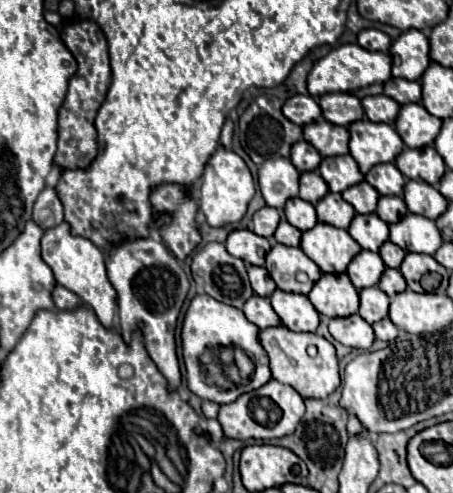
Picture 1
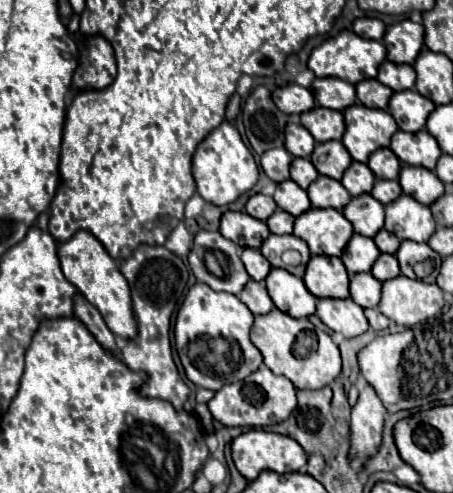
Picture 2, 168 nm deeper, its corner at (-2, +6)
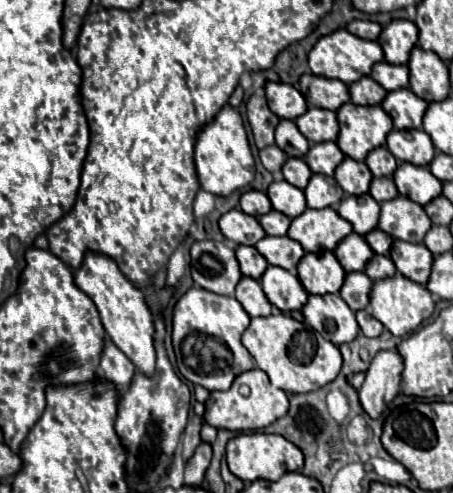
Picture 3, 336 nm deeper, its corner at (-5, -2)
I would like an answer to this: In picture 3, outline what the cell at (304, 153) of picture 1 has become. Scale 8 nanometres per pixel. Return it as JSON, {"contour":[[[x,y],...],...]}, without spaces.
{"contour":[[[281,120],[279,128],[275,128],[275,144],[287,154],[303,158],[309,150],[307,138],[299,132],[299,128],[291,120]]]}

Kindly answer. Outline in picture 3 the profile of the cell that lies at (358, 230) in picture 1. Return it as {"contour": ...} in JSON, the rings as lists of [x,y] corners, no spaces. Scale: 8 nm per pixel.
{"contour":[[[345,196],[337,210],[347,222],[351,222],[353,230],[361,236],[377,228],[379,222],[379,204],[369,196]]]}

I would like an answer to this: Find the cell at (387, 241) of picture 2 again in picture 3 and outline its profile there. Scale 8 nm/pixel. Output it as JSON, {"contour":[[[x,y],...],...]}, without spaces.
{"contour":[[[379,228],[367,232],[365,240],[367,240],[367,244],[371,246],[371,250],[373,250],[375,254],[389,254],[391,244],[393,244],[393,238],[387,236],[387,234],[385,234],[383,230],[379,230]]]}

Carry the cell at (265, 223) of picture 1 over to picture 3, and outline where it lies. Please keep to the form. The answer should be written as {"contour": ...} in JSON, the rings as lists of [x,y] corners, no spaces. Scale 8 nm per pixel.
{"contour":[[[247,190],[241,194],[241,200],[239,200],[239,206],[245,214],[251,214],[255,218],[267,214],[271,210],[271,202],[267,198],[267,194],[259,192],[259,190]]]}

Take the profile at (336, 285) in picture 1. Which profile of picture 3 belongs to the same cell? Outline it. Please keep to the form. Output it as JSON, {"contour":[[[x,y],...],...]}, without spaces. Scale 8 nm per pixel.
{"contour":[[[307,252],[297,264],[297,276],[309,294],[335,294],[345,280],[345,272],[333,252]]]}

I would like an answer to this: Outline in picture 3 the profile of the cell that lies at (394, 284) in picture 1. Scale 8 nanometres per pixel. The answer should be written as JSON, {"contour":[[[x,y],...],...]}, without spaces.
{"contour":[[[375,254],[369,262],[367,262],[367,268],[365,268],[365,274],[371,278],[371,280],[381,280],[381,278],[389,278],[395,274],[395,264],[389,256],[379,256]]]}

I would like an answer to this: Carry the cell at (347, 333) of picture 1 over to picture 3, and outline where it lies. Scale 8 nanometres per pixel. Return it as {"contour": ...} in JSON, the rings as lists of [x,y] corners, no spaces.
{"contour":[[[339,294],[309,296],[307,304],[301,308],[301,314],[315,332],[337,346],[351,342],[359,334],[355,312]]]}

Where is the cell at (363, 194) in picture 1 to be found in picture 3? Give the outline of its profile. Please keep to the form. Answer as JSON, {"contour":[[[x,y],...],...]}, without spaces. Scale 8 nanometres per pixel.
{"contour":[[[345,156],[345,160],[339,164],[339,168],[335,168],[335,180],[347,194],[361,196],[361,194],[369,192],[373,174],[369,172],[365,162],[351,160],[349,156]]]}

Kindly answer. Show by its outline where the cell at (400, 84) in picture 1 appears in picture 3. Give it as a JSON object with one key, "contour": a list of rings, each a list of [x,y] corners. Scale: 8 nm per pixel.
{"contour":[[[379,62],[379,64],[375,64],[375,68],[371,70],[371,78],[373,78],[375,82],[379,82],[387,92],[391,92],[391,90],[407,88],[409,72],[407,72],[407,66],[395,66],[395,64]]]}

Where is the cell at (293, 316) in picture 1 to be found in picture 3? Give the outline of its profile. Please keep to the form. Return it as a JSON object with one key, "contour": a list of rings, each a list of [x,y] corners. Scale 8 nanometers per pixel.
{"contour":[[[267,266],[259,282],[267,300],[281,312],[299,310],[307,302],[307,290],[299,282],[299,278],[285,268]]]}

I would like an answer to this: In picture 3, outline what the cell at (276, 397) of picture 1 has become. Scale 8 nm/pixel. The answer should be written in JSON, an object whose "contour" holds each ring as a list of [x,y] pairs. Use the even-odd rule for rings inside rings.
{"contour":[[[253,368],[253,370],[247,370],[243,374],[239,374],[231,388],[225,390],[225,392],[211,392],[209,400],[205,402],[205,422],[215,426],[215,428],[227,428],[227,430],[237,430],[237,432],[243,432],[243,430],[259,430],[259,428],[265,428],[269,426],[271,422],[275,422],[277,418],[285,416],[289,410],[289,398],[283,390],[271,386],[267,374],[259,368]],[[245,384],[249,386],[249,396],[241,396],[239,394],[239,386]]]}

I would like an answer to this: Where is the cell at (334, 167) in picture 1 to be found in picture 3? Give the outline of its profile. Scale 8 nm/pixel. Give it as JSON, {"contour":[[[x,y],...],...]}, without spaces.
{"contour":[[[335,142],[311,144],[309,152],[305,154],[305,162],[309,164],[309,168],[317,174],[327,174],[327,176],[333,176],[335,168],[343,162],[343,158],[345,156]]]}

